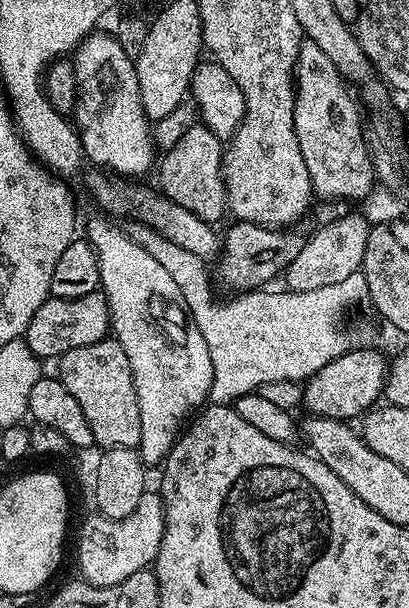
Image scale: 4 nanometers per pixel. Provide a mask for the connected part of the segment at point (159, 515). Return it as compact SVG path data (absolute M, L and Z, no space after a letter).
M146 490L143 498L139 498L139 506L122 520L92 515L86 518L77 536L77 568L86 583L111 587L136 571L148 569L156 561L165 529L165 504L160 491Z

